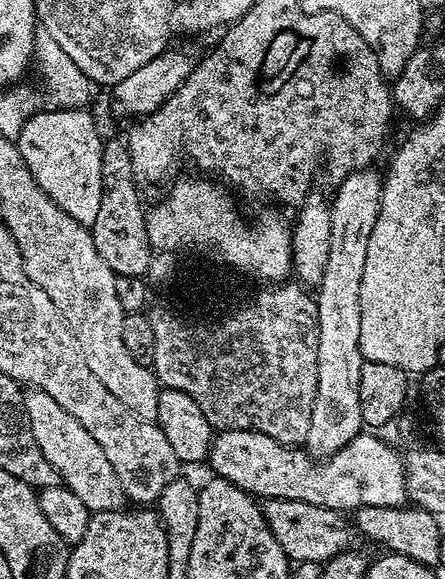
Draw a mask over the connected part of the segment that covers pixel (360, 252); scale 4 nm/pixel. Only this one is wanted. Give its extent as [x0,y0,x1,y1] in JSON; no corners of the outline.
[304,170,383,458]

